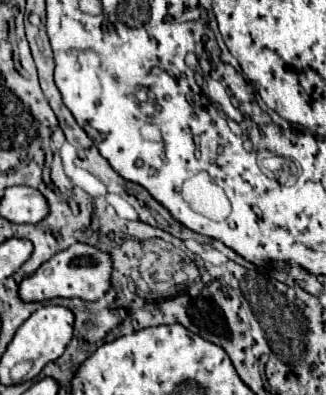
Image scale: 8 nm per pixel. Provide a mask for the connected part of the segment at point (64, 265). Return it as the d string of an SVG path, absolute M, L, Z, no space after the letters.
M72 244L70 248L54 254L44 262L30 278L24 278L20 284L20 298L26 302L34 300L52 300L52 298L82 298L98 300L110 290L112 278L112 258L108 252L102 252L90 244Z

